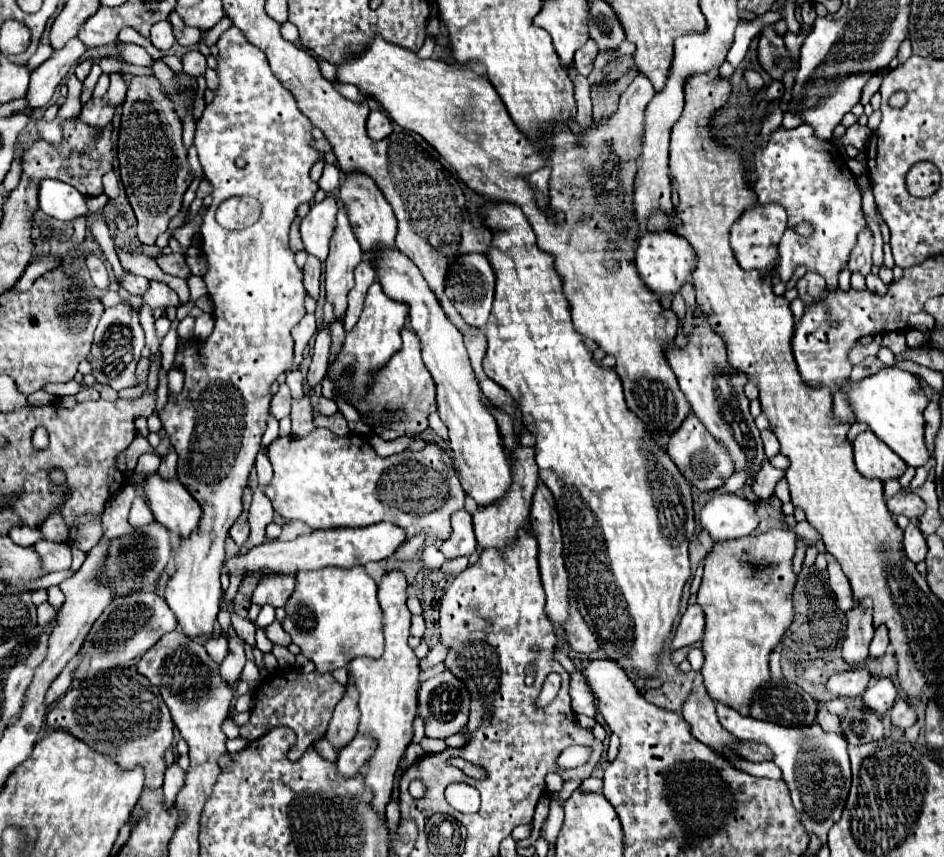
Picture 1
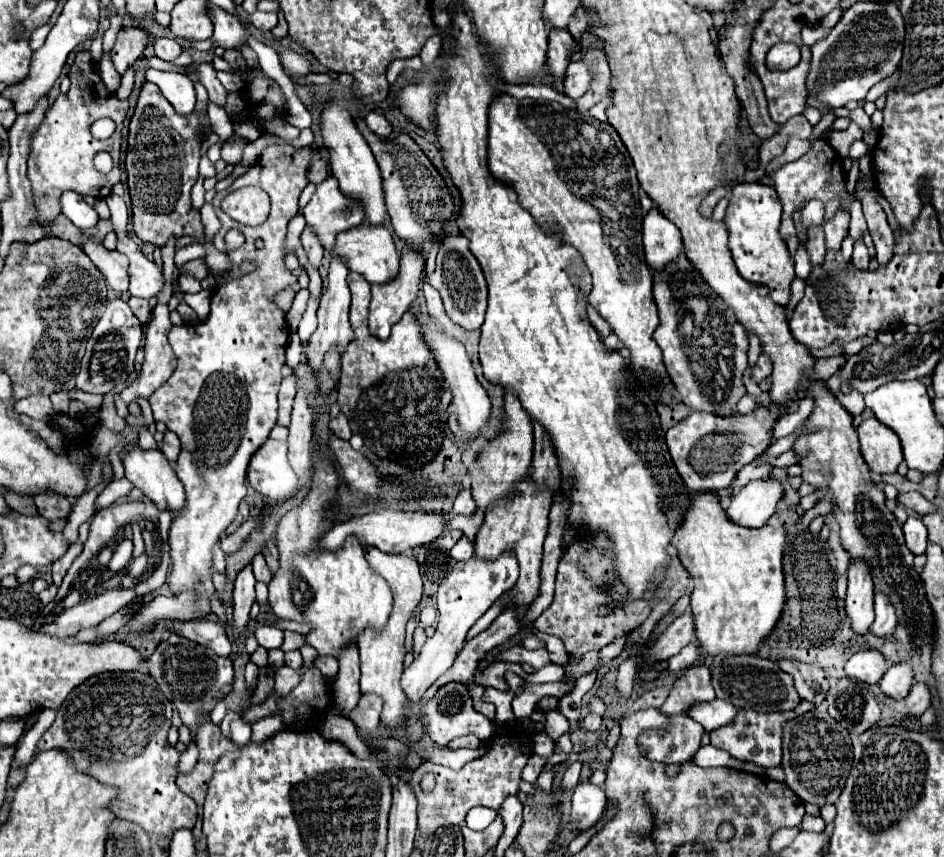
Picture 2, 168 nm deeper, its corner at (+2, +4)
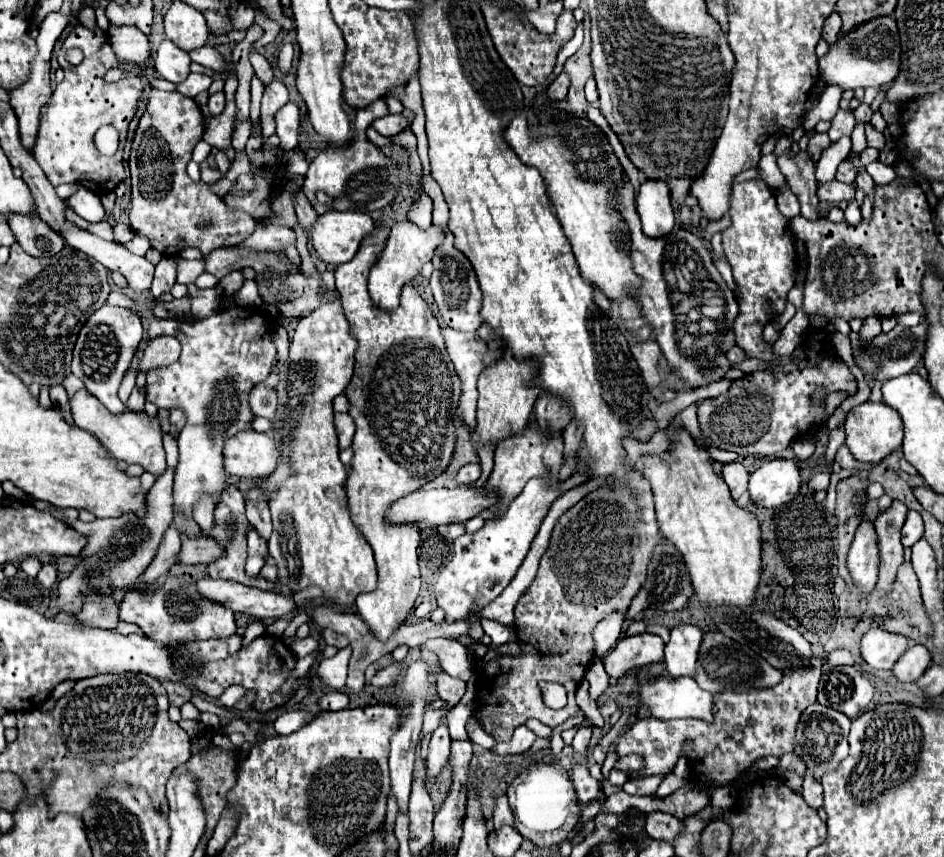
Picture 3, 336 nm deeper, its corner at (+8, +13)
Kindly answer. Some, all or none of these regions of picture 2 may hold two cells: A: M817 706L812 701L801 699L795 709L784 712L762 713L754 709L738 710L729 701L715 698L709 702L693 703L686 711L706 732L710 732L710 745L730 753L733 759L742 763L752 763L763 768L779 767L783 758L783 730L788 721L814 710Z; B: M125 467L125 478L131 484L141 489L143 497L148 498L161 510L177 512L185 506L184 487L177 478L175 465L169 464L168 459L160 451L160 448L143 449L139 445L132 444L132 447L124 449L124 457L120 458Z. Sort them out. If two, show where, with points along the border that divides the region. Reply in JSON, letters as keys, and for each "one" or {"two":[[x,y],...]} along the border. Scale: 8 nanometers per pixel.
{"A":{"two":[[737,709],[730,722],[709,731]]},"B":"one"}

